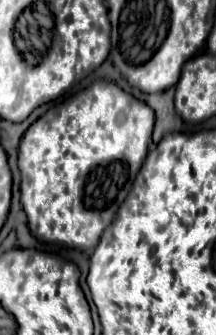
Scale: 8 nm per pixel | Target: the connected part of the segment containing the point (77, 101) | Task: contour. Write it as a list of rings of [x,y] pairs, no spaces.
[[[104,79],[94,81],[56,107],[50,107],[38,121],[34,121],[20,139],[16,161],[20,169],[20,201],[32,235],[42,241],[58,241],[80,251],[94,249],[142,167],[152,127],[154,111],[144,101],[122,91],[114,81]]]

